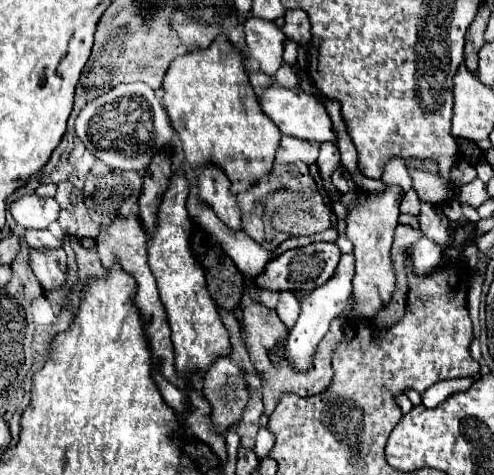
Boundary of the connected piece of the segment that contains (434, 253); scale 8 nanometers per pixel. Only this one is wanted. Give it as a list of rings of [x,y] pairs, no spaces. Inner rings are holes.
[[[423,236],[417,244],[413,244],[411,260],[417,274],[425,274],[433,270],[441,262],[441,258],[443,258],[443,246],[439,246],[435,240]]]

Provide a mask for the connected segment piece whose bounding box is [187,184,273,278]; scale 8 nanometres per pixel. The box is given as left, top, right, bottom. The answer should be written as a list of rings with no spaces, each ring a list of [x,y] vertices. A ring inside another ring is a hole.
[[[195,184],[191,188],[187,208],[189,208],[191,220],[199,224],[209,234],[209,238],[223,248],[225,254],[231,256],[235,266],[245,276],[255,278],[263,274],[265,266],[273,260],[273,252],[261,246],[259,242],[255,242],[251,236],[247,236],[245,230],[231,230],[229,226],[225,226],[213,210],[209,210],[203,202],[199,202]]]

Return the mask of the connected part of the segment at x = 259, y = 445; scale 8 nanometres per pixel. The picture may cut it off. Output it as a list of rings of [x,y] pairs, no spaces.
[[[261,428],[259,434],[257,434],[257,442],[255,442],[255,454],[259,458],[265,458],[273,446],[275,446],[273,432],[269,432],[267,428]]]

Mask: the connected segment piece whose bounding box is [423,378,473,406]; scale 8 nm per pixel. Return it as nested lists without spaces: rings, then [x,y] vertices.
[[[453,378],[453,380],[441,380],[433,384],[425,394],[423,394],[423,404],[425,406],[439,406],[443,400],[449,398],[449,394],[459,394],[465,392],[473,384],[473,378]]]

